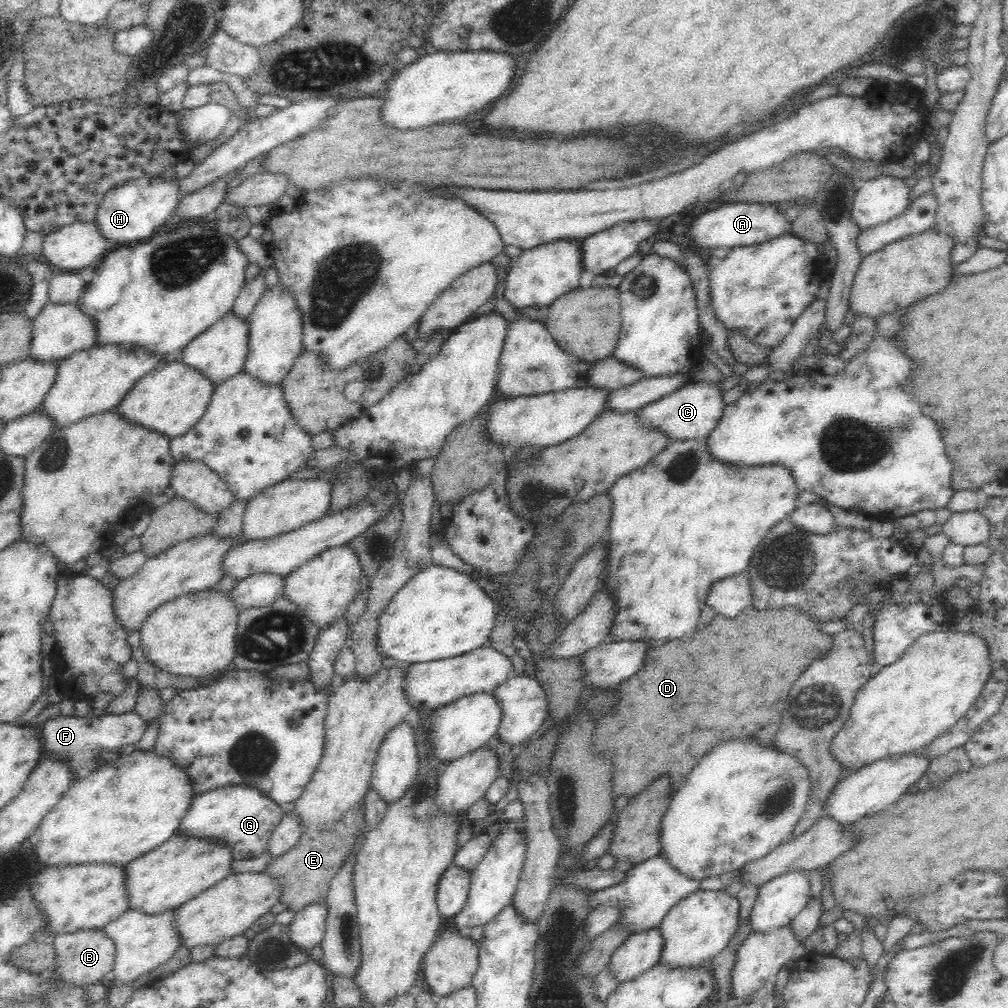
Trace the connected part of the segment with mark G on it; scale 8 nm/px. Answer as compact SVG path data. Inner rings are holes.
M236 785L215 788L192 799L175 834L224 843L232 851L232 861L248 860L267 852L269 838L284 815L285 807L260 793L256 787Z

